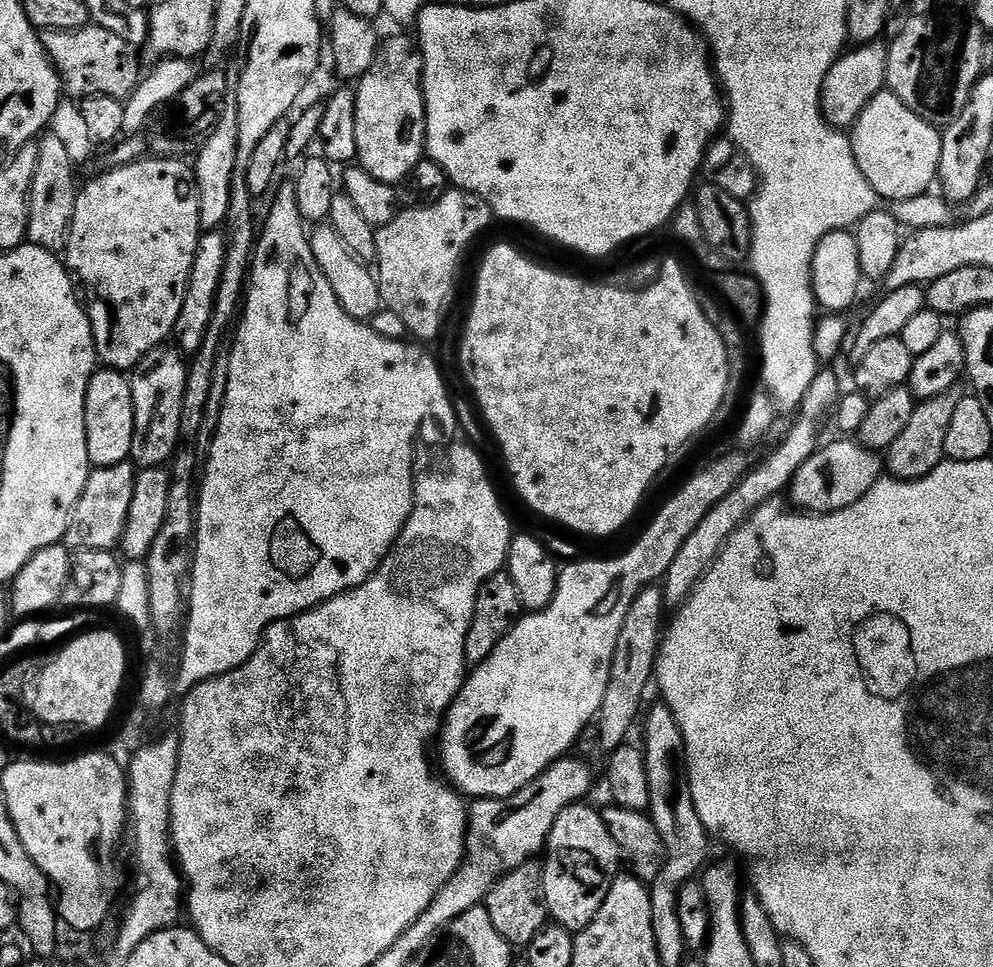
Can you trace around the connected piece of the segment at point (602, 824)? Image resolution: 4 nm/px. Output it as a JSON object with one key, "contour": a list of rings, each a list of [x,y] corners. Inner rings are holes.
{"contour":[[[588,802],[566,806],[566,810],[558,814],[558,822],[554,822],[554,830],[548,835],[546,855],[542,860],[544,905],[548,907],[549,917],[559,927],[566,928],[573,934],[578,934],[586,926],[590,926],[590,922],[594,922],[594,914],[602,910],[602,902],[612,885],[614,879],[612,868],[618,867],[619,864],[622,864],[622,853],[614,838],[610,838],[610,830],[603,815],[599,811],[596,813]]]}

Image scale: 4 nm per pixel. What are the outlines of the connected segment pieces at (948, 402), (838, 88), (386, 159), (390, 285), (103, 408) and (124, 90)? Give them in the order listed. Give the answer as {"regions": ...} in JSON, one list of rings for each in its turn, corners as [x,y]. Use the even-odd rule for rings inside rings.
{"regions":[[[[957,386],[938,394],[938,398],[919,401],[914,410],[914,418],[906,425],[906,431],[899,436],[886,453],[886,472],[894,480],[921,480],[931,474],[938,465],[945,463],[946,433],[950,431],[950,421],[958,402],[966,392]]],[[[861,44],[845,51],[839,60],[830,66],[830,74],[822,82],[820,110],[833,128],[848,130],[855,125],[862,110],[879,93],[885,91],[888,82],[888,44]]],[[[392,36],[383,41],[380,51],[376,53],[374,58],[374,66],[370,66],[367,74],[359,80],[355,85],[356,101],[358,102],[358,150],[356,151],[356,160],[359,167],[367,170],[370,174],[374,174],[374,178],[378,178],[382,182],[390,185],[397,185],[406,178],[406,174],[410,174],[410,170],[414,170],[414,166],[418,166],[418,162],[425,159],[426,145],[426,110],[424,109],[424,58],[420,54],[420,49],[415,43],[412,44],[404,36]]],[[[448,190],[421,207],[397,211],[389,224],[376,229],[374,268],[380,282],[380,299],[387,311],[398,314],[398,318],[406,322],[409,333],[413,337],[416,335],[417,341],[432,340],[439,334],[444,315],[452,304],[452,295],[456,292],[456,271],[460,268],[460,259],[471,246],[472,239],[487,230],[491,220],[494,220],[494,213],[482,198],[472,192]]],[[[115,370],[93,372],[86,390],[86,450],[89,465],[105,468],[125,463],[132,454],[135,425],[131,379]]],[[[89,23],[88,27],[73,32],[45,32],[42,39],[67,95],[69,92],[75,98],[109,96],[127,101],[142,79],[141,53],[137,48],[126,42],[126,38],[118,38],[118,34],[100,28],[97,24]]]]}

